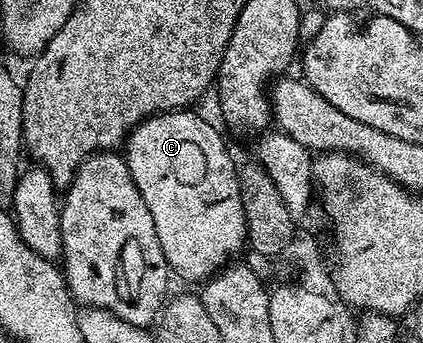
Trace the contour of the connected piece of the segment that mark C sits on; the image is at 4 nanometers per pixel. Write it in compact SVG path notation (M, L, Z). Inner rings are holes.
M195 109L150 115L127 136L125 158L141 197L145 197L153 225L157 225L157 241L161 241L165 261L174 274L176 271L183 279L206 281L238 256L235 254L247 243L247 222L241 205L237 163L231 160L226 141L209 120L202 119Z

